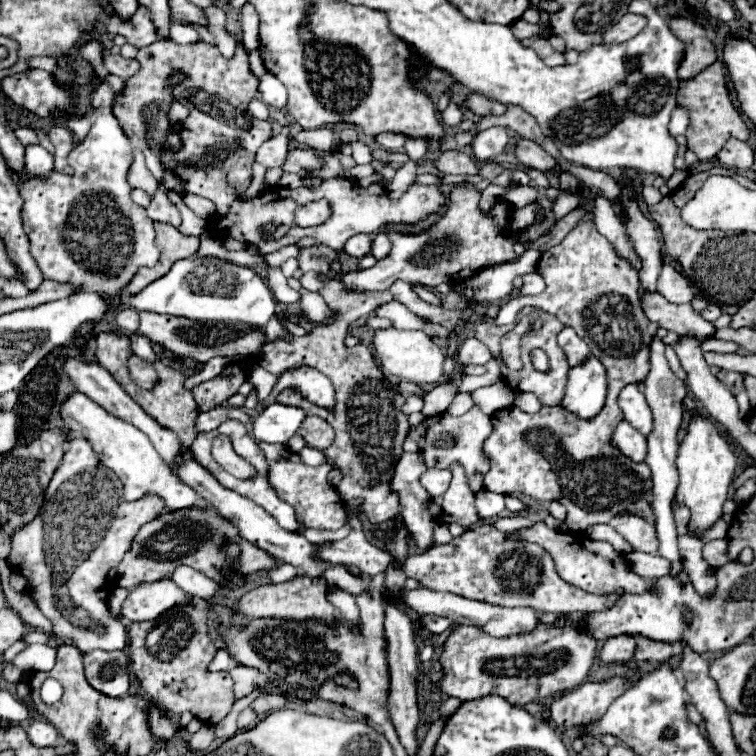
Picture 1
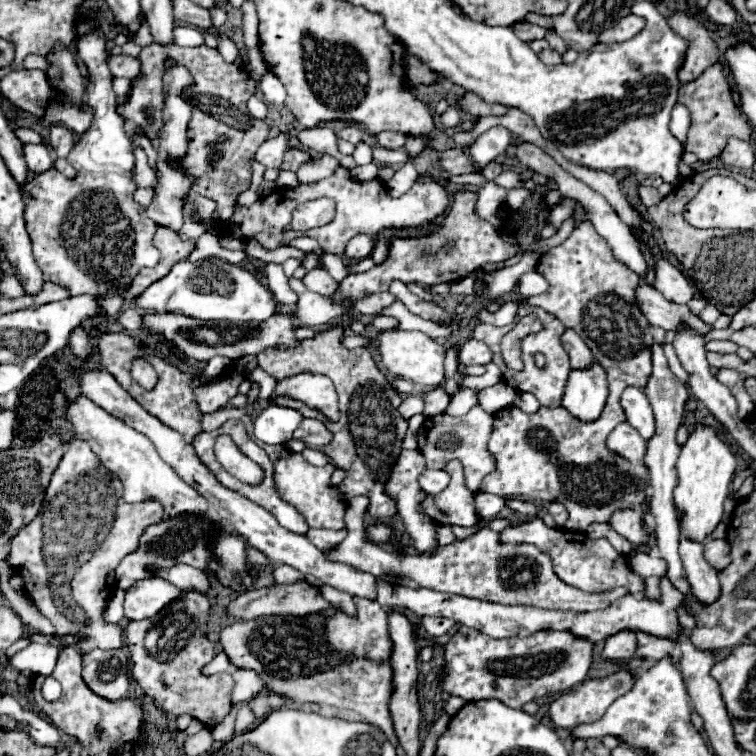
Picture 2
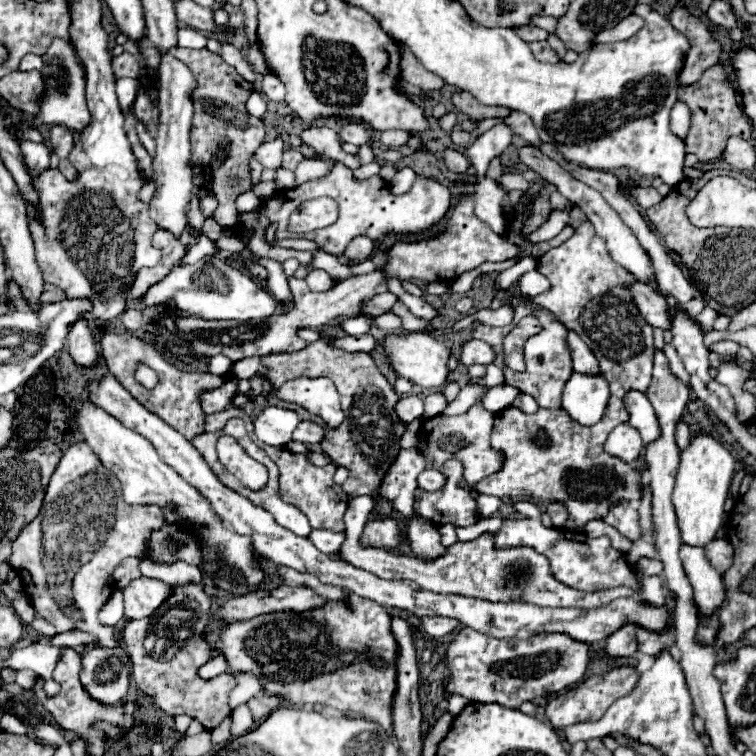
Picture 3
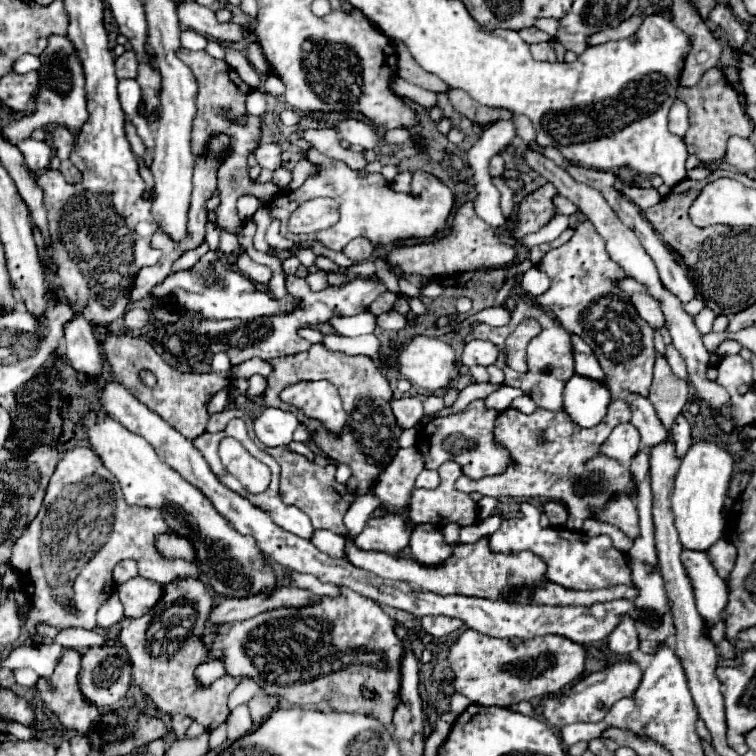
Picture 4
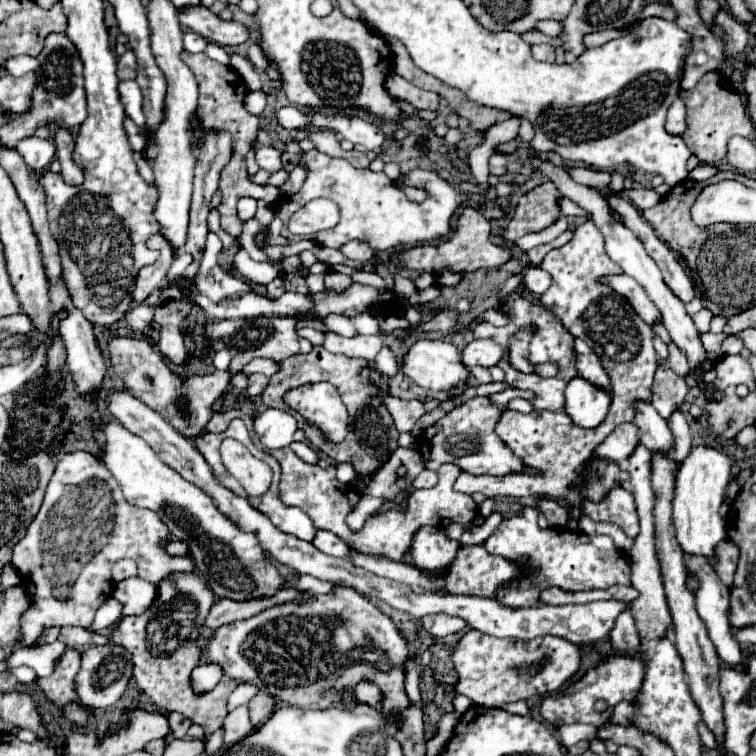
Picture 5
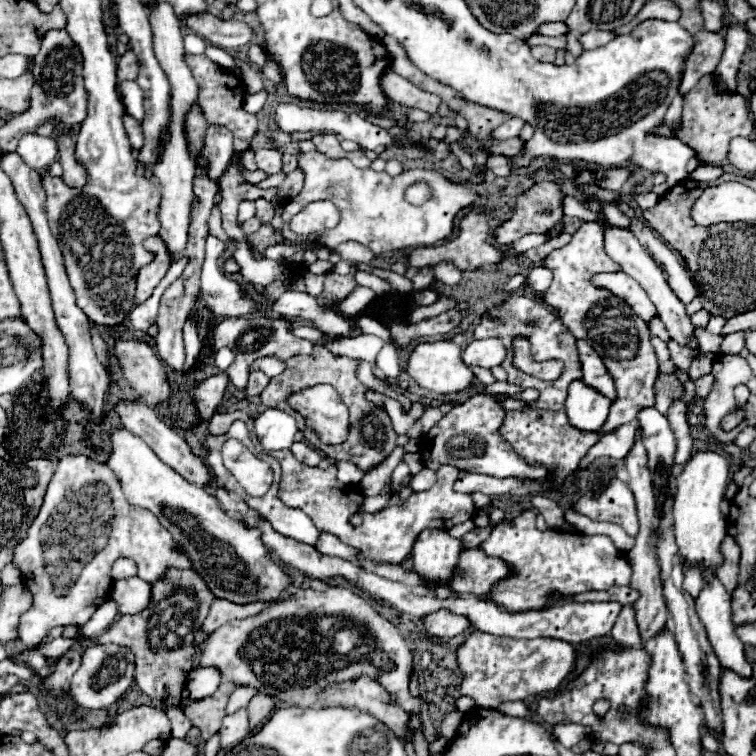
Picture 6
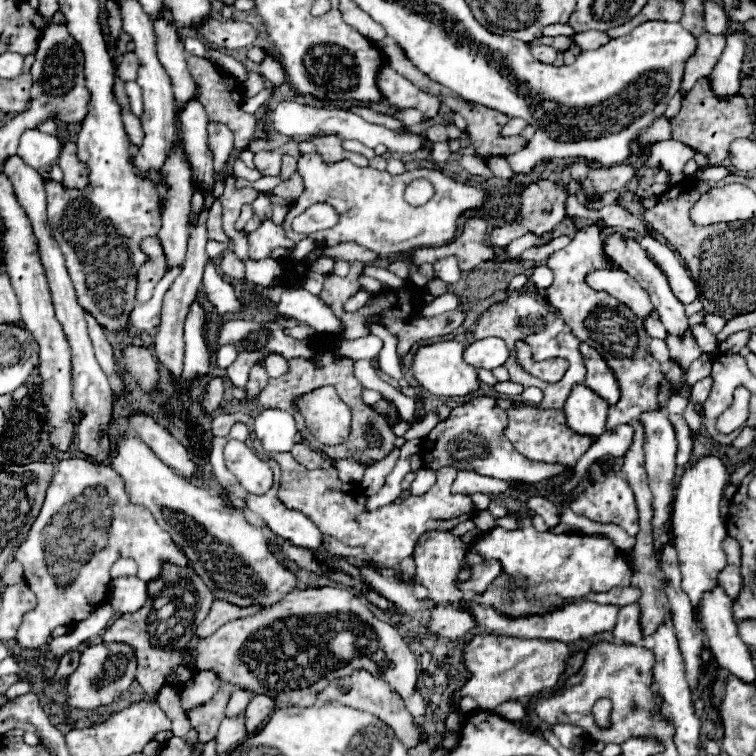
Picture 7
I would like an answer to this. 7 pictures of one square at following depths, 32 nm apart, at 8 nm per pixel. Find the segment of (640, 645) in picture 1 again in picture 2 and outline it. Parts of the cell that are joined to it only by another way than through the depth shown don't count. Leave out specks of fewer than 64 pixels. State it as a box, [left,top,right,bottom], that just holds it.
[636,632,674,660]

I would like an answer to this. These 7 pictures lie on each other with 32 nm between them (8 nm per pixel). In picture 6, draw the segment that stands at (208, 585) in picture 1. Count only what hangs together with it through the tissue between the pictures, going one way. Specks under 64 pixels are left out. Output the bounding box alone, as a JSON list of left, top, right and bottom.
[14,454,192,648]

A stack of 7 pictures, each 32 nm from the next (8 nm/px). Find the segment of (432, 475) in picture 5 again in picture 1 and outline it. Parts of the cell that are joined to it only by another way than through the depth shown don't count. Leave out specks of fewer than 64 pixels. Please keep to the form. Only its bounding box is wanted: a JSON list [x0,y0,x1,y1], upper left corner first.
[422,470,452,498]

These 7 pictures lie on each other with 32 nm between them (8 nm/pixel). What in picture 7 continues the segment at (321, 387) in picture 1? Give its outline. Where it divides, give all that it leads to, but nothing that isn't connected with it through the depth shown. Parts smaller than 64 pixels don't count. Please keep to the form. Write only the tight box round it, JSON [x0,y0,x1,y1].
[296,386,350,444]

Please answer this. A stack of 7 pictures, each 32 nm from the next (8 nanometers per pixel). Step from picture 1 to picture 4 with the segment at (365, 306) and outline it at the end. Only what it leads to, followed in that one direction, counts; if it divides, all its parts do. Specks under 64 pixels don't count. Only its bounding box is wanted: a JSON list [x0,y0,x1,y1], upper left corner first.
[264,270,402,496]

